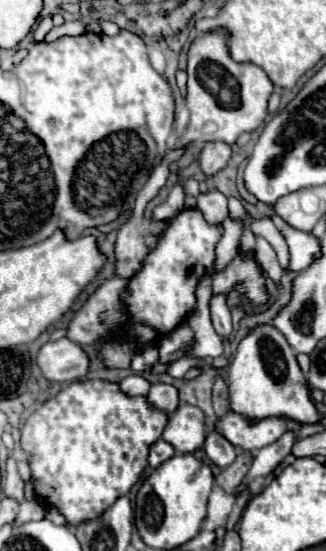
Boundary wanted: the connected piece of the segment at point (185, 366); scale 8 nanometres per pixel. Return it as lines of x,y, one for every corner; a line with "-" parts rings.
186,357
186,359
182,359
182,361
176,361
176,363
168,369
168,375
172,375
172,377
184,377
186,371
188,371
192,365
194,365
194,363
192,363
192,357

